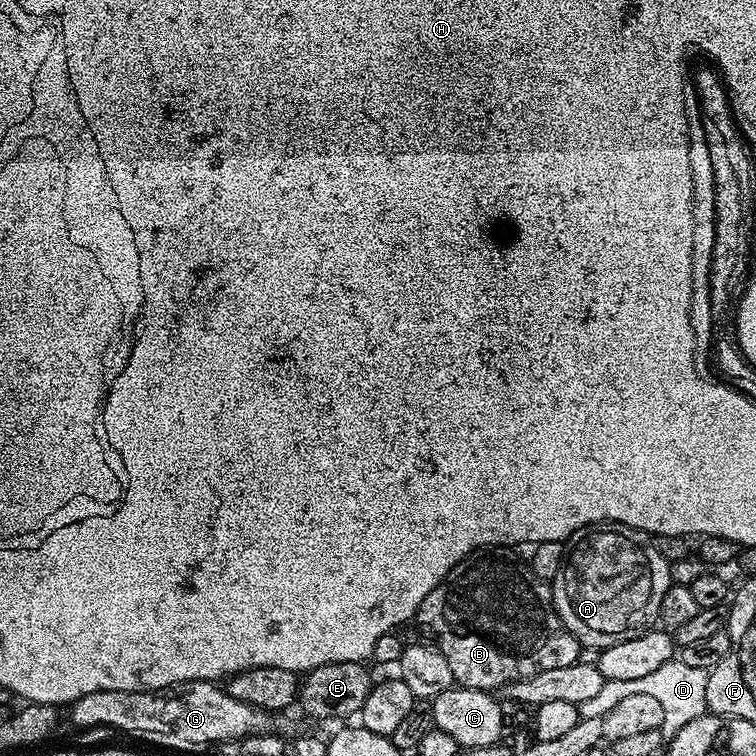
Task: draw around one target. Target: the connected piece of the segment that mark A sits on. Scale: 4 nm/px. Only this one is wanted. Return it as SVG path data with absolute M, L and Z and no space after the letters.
M605 522L592 525L576 542L565 554L556 577L550 580L552 605L556 607L558 618L566 630L570 630L570 634L574 634L574 638L585 649L595 650L609 648L630 636L639 636L641 632L649 631L657 623L662 596L673 584L669 557L664 557L652 545L655 544L653 537L625 524Z

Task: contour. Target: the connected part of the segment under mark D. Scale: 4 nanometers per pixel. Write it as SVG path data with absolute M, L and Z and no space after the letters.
M679 658L667 660L658 670L646 674L646 678L634 678L630 682L618 682L617 680L605 680L602 690L598 690L595 698L590 702L582 702L578 705L580 718L602 718L610 709L616 705L616 701L626 698L626 694L650 694L662 706L663 722L660 724L660 731L665 737L672 737L686 726L686 722L694 722L694 718L705 715L708 703L706 702L706 682L708 681L709 669L699 669L693 666L686 666Z

